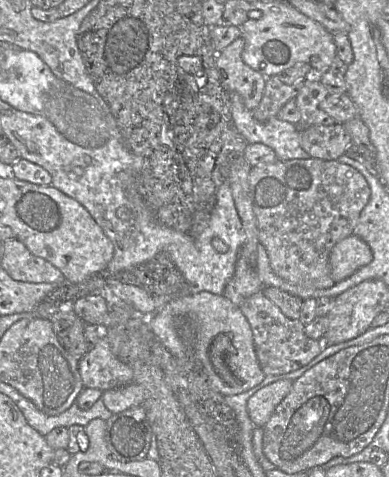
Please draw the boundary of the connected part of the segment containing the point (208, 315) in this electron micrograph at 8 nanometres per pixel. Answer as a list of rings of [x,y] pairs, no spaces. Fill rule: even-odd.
[[[193,292],[168,301],[147,318],[149,328],[171,355],[193,355],[203,365],[211,387],[224,396],[242,393],[264,380],[266,375],[256,355],[251,326],[240,307],[224,295]]]

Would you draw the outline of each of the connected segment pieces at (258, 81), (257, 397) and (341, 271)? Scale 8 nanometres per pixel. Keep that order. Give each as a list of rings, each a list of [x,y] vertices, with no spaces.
[[[240,36],[221,51],[217,51],[216,65],[223,87],[237,93],[246,108],[254,110],[260,103],[266,77],[245,64],[242,59],[244,39]]]
[[[281,379],[257,390],[247,401],[247,412],[255,427],[263,427],[275,408],[289,394],[293,381]]]
[[[351,234],[337,242],[329,255],[333,280],[337,283],[353,275],[373,259],[369,245],[360,237]]]

